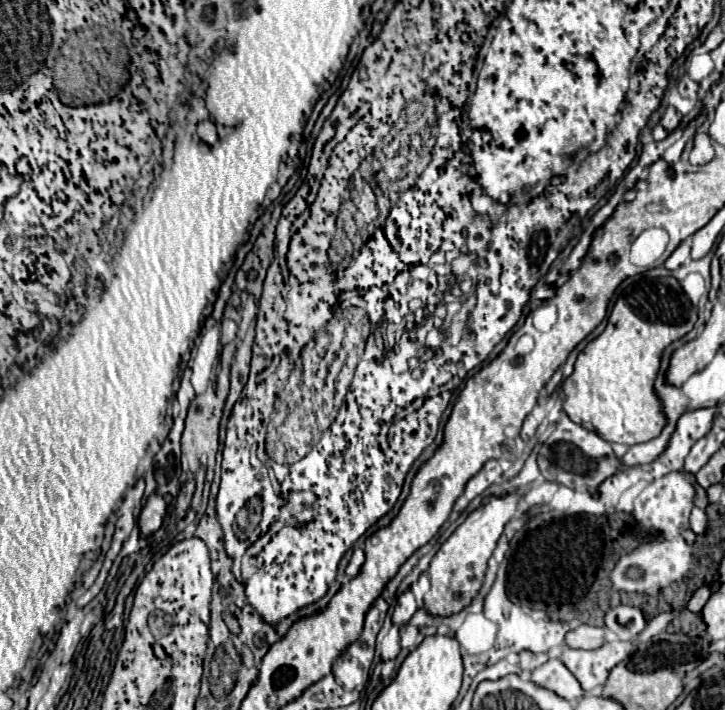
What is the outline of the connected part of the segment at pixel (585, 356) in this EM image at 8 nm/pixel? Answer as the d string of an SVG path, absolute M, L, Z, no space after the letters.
M657 277L657 279L639 279L631 289L621 291L619 299L609 315L605 331L593 339L585 351L579 353L575 361L575 371L569 379L563 381L565 393L565 413L585 425L589 431L595 431L601 439L609 443L627 443L637 445L645 443L653 437L659 437L663 427L667 425L667 415L663 411L663 403L655 393L655 379L661 367L661 353L673 341L685 337L693 325L697 323L699 309L689 301L683 287L675 277Z

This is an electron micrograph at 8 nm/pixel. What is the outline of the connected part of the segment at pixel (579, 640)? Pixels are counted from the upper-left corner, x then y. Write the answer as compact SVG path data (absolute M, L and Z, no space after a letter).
M579 625L567 633L567 645L579 649L599 649L607 641L607 633L601 627Z

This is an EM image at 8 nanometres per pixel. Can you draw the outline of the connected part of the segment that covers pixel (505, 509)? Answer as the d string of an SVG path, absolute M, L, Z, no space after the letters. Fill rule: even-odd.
M519 495L505 497L505 499L487 499L479 509L469 513L469 517L453 531L453 535L441 545L441 549L435 553L427 575L431 581L431 589L423 597L423 609L429 611L431 615L439 617L451 617L461 613L465 607L473 603L477 597L483 577L487 571L487 561L503 533L505 523L513 517L517 509Z

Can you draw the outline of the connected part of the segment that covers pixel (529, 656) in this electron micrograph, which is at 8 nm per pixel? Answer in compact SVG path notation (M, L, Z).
M523 651L523 653L519 653L519 657L521 657L521 669L529 669L529 671L533 671L533 669L537 669L539 665L543 665L549 657L545 655L545 653L531 653L531 651Z

